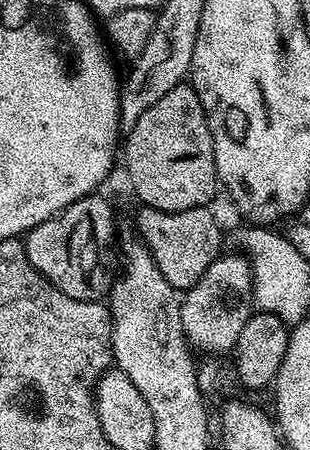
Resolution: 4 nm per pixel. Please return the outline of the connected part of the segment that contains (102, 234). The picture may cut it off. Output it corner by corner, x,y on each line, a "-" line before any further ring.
101,193
83,197
67,205
67,209
63,209
58,215
52,215
47,221
35,225
24,236
23,242
27,261
31,261
31,265
35,265
35,269
40,271
42,277
51,281
51,285
55,285
55,289
67,293
67,297
101,301
113,288
115,264
119,259
115,250
115,239
113,243
113,207

